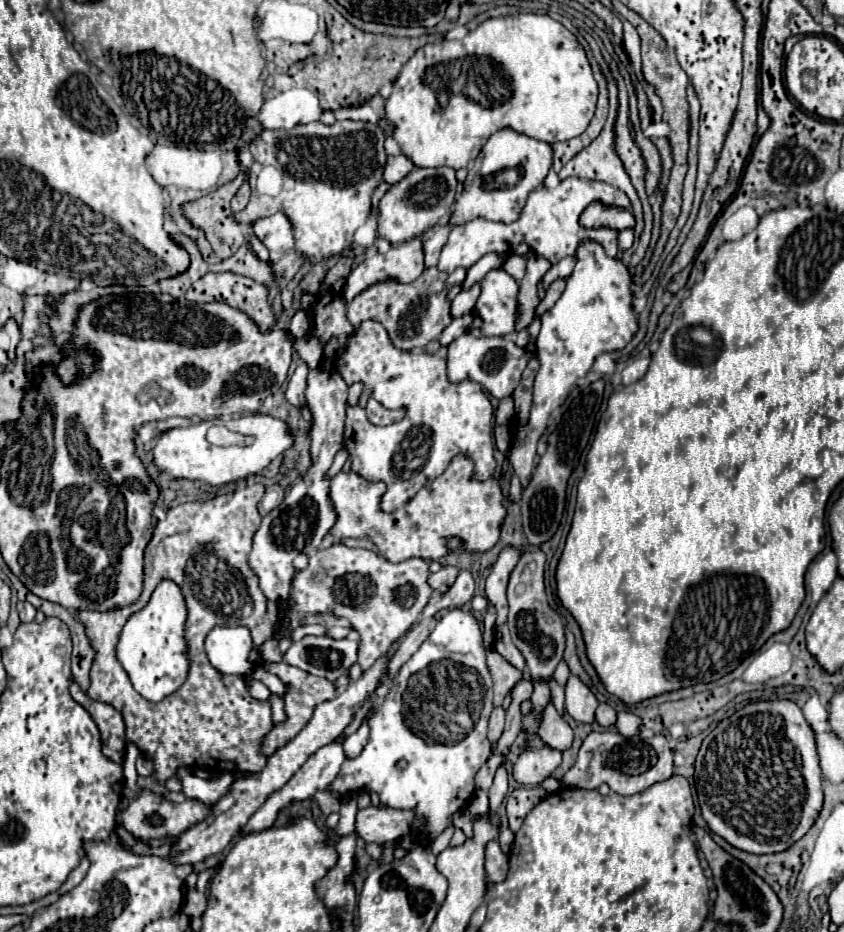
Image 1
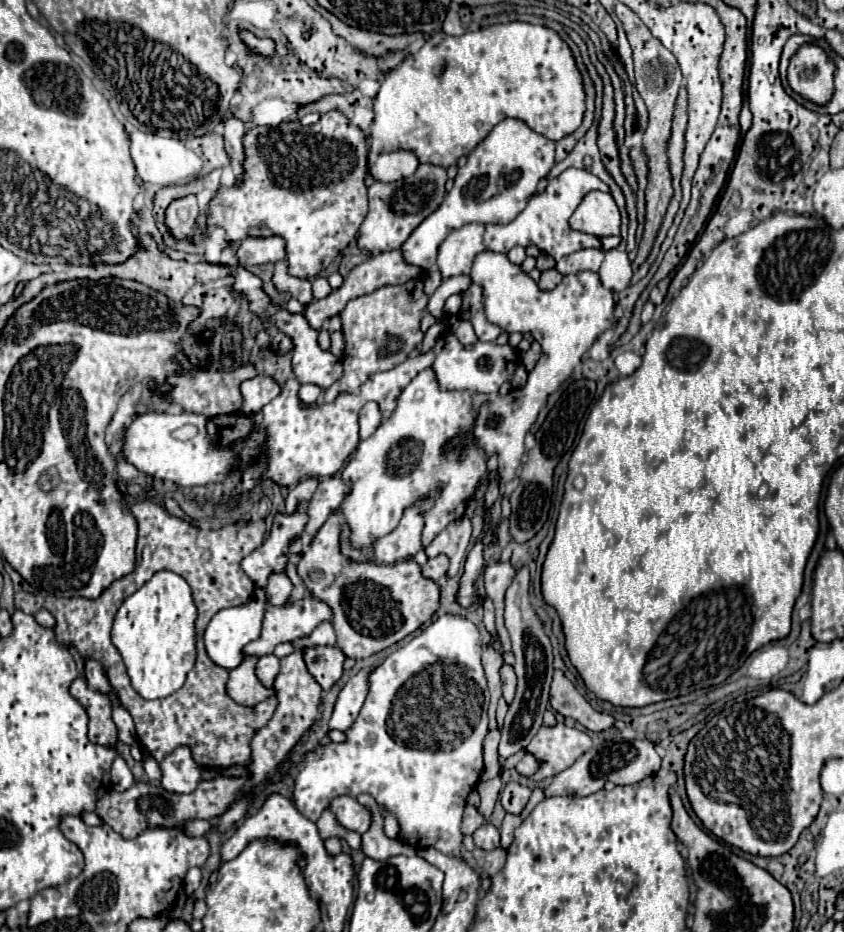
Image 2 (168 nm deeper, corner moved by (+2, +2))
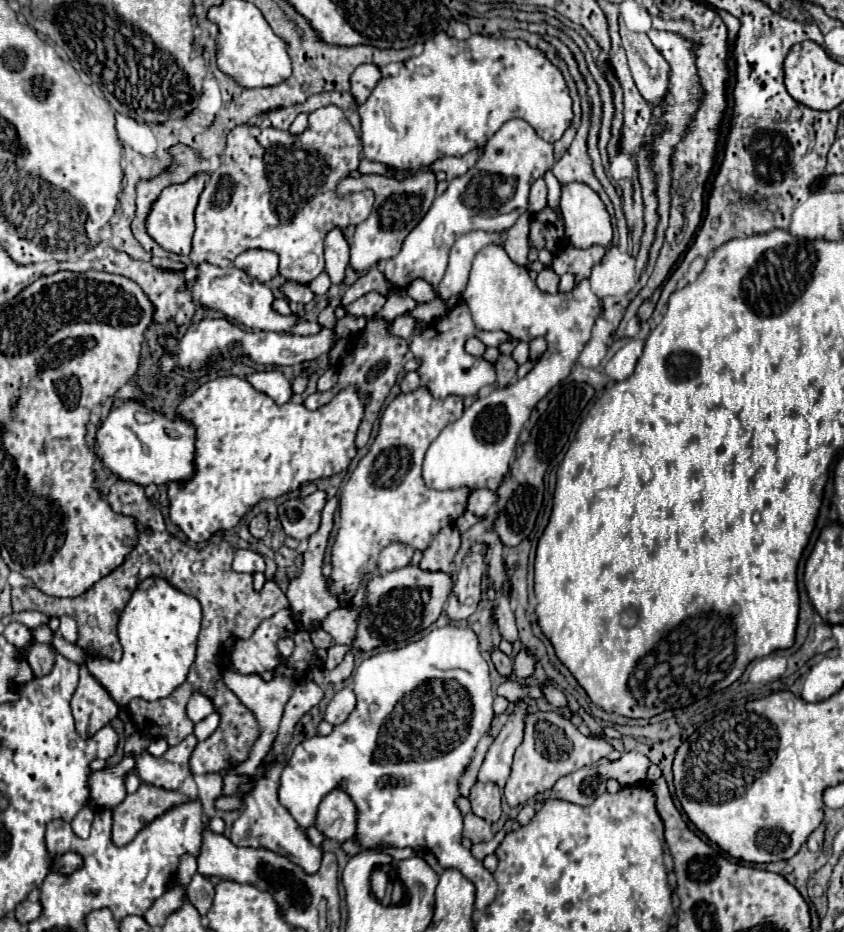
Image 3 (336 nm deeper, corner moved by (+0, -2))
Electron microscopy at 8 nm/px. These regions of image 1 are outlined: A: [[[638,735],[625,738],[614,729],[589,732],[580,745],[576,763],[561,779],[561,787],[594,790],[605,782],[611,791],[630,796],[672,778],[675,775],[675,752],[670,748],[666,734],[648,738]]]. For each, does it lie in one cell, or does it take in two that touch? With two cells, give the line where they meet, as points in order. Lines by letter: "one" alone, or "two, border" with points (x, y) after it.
A: one

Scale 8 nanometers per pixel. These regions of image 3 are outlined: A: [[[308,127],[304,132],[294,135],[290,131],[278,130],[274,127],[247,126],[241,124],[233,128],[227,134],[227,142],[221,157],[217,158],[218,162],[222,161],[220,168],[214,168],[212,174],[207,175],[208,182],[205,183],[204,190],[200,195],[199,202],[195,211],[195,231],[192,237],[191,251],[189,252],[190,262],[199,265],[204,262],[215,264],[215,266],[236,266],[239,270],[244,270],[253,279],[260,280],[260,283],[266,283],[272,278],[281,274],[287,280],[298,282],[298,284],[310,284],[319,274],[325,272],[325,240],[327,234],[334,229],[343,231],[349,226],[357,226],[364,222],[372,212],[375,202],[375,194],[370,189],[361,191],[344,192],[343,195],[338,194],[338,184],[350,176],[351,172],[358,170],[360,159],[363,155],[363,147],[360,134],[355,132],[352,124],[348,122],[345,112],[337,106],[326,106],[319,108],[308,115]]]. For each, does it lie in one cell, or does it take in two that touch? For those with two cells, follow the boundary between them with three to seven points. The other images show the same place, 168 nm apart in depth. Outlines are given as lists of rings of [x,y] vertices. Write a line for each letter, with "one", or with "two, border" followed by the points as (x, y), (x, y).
A: two, border (233, 264), (233, 260), (242, 251), (251, 248), (267, 249), (278, 257), (279, 273)

